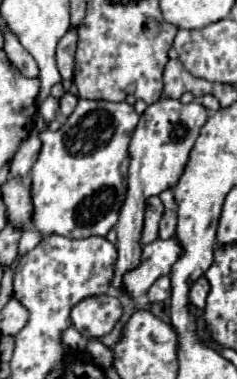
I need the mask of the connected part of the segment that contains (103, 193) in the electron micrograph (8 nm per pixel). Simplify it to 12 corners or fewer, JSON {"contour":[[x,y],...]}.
{"contour":[[79,99],[31,169],[43,235],[107,235],[133,105]]}

